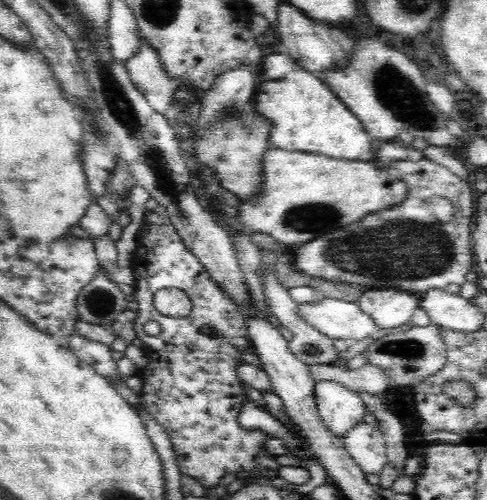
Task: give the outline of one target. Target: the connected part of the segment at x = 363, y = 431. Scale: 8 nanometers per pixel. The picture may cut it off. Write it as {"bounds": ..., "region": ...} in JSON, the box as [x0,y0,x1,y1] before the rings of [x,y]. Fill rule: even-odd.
{"bounds":[343,421,389,474],"region":[[[361,421],[360,424],[349,429],[343,440],[350,457],[365,474],[379,474],[384,469],[384,465],[389,463],[384,435],[379,429]]]}

